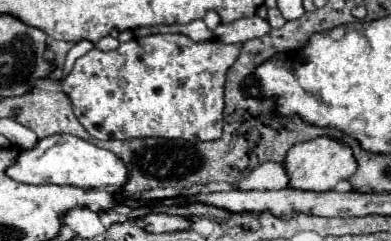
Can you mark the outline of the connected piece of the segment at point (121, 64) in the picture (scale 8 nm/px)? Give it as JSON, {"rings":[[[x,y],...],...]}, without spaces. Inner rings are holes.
{"rings":[[[153,34],[123,42],[117,50],[103,52],[93,48],[81,56],[61,90],[71,98],[77,120],[97,140],[127,138],[183,138],[189,142],[217,140],[223,126],[225,74],[241,52],[241,44],[221,44],[221,40],[195,42],[185,34]]]}

